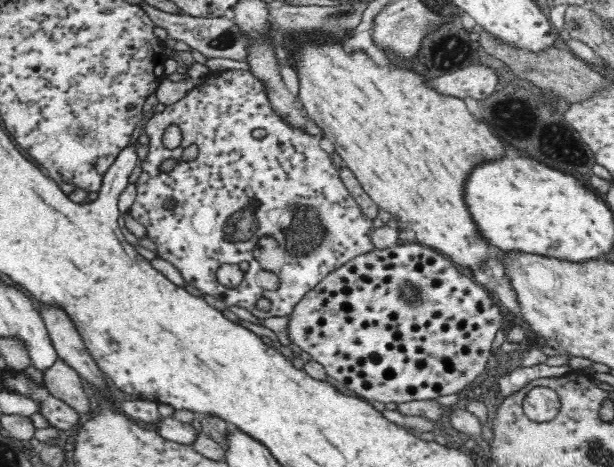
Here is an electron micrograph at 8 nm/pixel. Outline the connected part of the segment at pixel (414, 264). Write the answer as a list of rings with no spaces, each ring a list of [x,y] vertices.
[[[405,243],[385,248],[385,250],[376,249],[373,252],[354,256],[349,262],[341,264],[341,268],[330,272],[294,305],[293,312],[288,314],[286,331],[291,344],[299,346],[301,350],[310,354],[314,361],[322,364],[327,376],[339,380],[349,390],[354,390],[367,401],[395,402],[398,405],[409,401],[431,400],[437,396],[461,392],[465,386],[471,384],[485,371],[485,366],[492,355],[491,344],[493,344],[493,339],[497,336],[499,329],[502,328],[502,324],[501,310],[491,300],[489,292],[485,291],[471,275],[463,272],[449,257],[432,249],[431,246]]]

